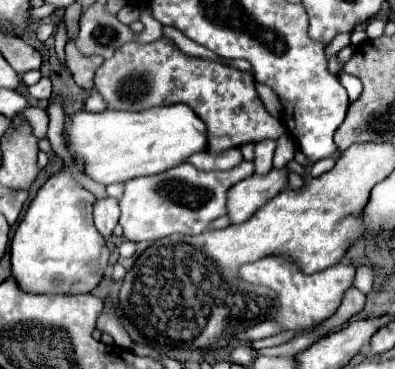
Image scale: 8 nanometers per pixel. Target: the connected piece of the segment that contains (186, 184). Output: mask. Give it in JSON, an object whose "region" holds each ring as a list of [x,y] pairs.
{"region":[[[241,161],[237,167],[229,171],[199,171],[191,163],[181,163],[163,171],[159,175],[129,179],[125,183],[125,193],[119,201],[123,227],[123,237],[127,241],[155,241],[173,233],[181,235],[199,235],[207,229],[207,225],[225,215],[227,187],[247,179],[253,175],[253,163]]]}

